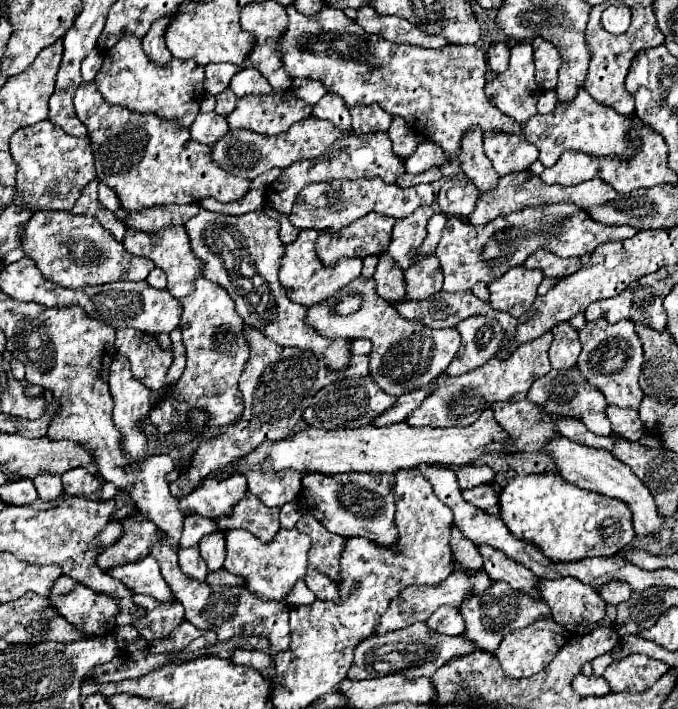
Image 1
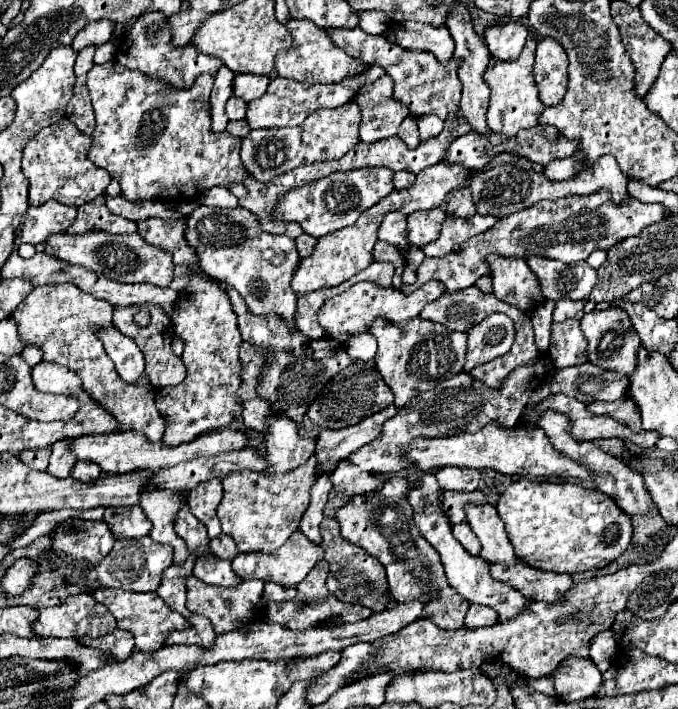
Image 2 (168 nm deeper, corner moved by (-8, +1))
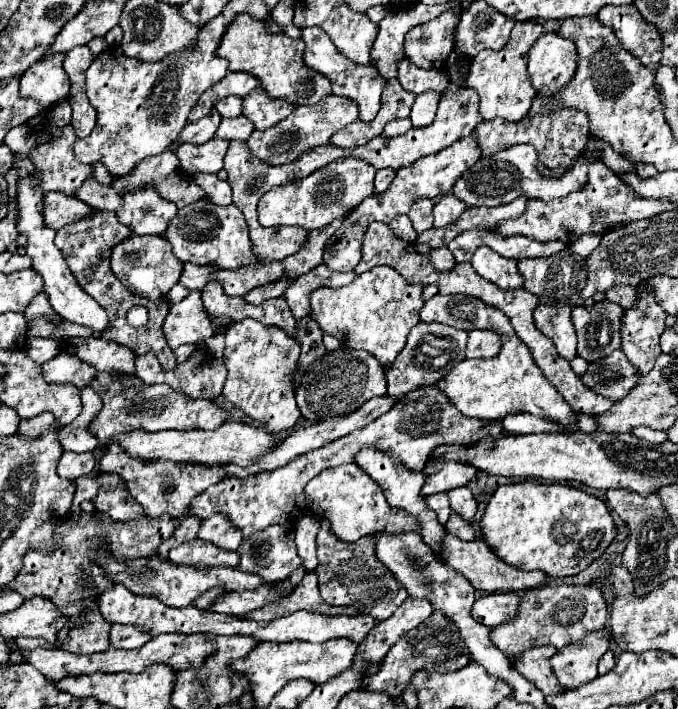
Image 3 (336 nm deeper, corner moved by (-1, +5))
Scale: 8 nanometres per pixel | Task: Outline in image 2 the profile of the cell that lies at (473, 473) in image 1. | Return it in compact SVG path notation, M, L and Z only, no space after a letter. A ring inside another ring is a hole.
M440 468L436 472L438 484L442 490L464 490L472 492L478 488L480 470L472 468Z

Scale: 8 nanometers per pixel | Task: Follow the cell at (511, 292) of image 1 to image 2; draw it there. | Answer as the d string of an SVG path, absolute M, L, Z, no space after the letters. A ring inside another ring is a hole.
M490 254L486 258L494 284L494 296L518 310L532 314L544 300L536 276L522 258Z

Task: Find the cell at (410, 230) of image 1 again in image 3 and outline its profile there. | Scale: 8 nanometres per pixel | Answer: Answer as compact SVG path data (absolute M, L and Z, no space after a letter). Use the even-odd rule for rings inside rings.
M427 198L417 200L411 206L407 216L411 218L413 228L415 228L417 234L423 234L423 232L431 230L433 228L433 200L427 200Z

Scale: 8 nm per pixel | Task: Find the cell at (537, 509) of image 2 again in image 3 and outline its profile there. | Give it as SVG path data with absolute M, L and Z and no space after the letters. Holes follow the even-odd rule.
M527 480L495 490L481 518L481 532L495 554L519 570L573 576L605 554L617 536L617 526L605 500L569 484L539 484Z

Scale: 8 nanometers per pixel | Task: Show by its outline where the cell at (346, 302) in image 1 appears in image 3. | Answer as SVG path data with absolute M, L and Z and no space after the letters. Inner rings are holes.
M389 266L371 268L343 288L319 288L311 296L311 320L315 320L325 334L335 336L345 346L373 354L383 366L391 364L403 350L407 334L419 322L419 310L425 302L423 286L407 284Z

